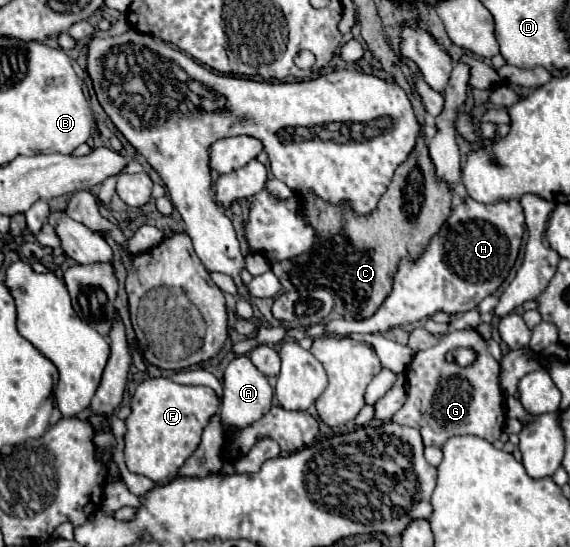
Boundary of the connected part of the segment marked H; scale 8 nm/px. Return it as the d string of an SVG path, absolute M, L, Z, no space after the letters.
M466 199L464 203L456 205L450 219L444 223L442 231L434 235L430 241L428 249L416 259L402 259L398 273L394 275L394 289L388 295L388 299L382 303L382 307L364 321L328 321L328 329L334 331L336 335L348 335L348 333L382 333L394 325L406 325L420 321L424 317L434 315L436 311L444 311L448 315L464 313L468 309L474 309L486 295L492 295L502 281L508 277L508 271L512 269L518 249L522 243L522 233L524 233L524 211L520 201L498 201L496 205L484 205L474 199Z

